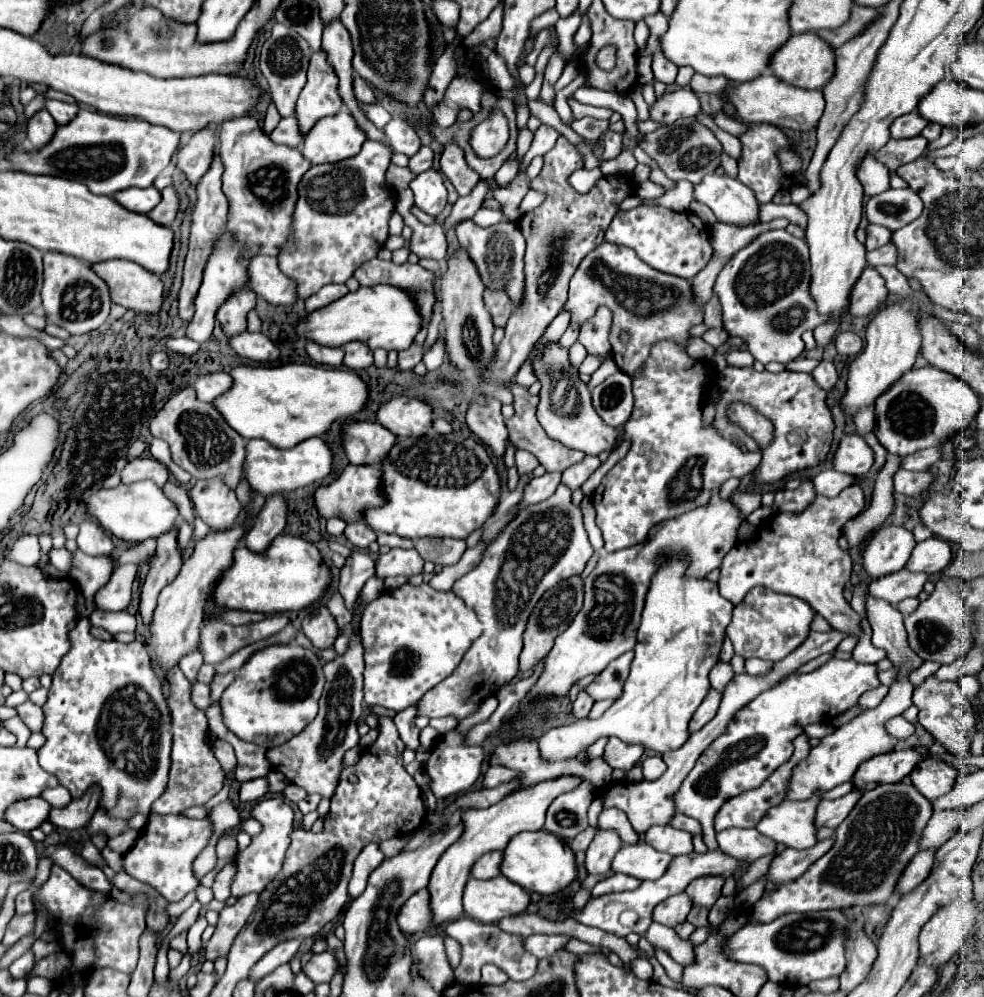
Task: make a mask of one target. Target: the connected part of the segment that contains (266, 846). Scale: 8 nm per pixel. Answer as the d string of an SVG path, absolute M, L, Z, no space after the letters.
M281 795L259 801L253 807L251 817L255 817L263 825L263 831L257 837L253 837L251 845L235 857L237 875L235 875L235 881L231 885L231 893L235 897L241 897L241 895L247 895L247 893L253 893L253 891L261 893L265 889L265 885L269 885L269 881L281 871L285 851L291 843L289 833L293 831L293 809L285 803L285 799Z

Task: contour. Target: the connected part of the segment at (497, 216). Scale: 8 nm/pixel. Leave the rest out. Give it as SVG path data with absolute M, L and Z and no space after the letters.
M479 209L479 211L475 213L473 221L475 221L479 227L491 227L491 225L503 221L503 213L493 211L493 209Z

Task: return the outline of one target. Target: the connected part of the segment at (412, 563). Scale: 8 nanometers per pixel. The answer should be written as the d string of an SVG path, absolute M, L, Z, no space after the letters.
M391 549L389 553L381 555L377 559L377 573L379 577L391 577L391 575L419 575L423 573L423 559L415 549Z

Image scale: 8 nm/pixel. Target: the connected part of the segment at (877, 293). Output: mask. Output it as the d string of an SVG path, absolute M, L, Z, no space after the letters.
M867 267L849 293L847 313L853 317L871 317L883 307L887 295L889 291L881 275L873 267Z

